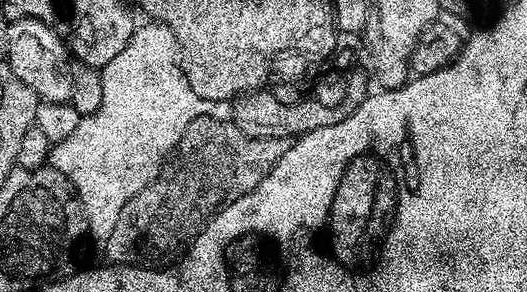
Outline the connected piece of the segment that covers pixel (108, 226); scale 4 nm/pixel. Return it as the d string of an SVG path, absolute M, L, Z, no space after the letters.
M158 22L143 23L136 27L129 38L129 46L125 46L125 50L121 50L121 54L117 54L117 58L113 58L113 62L106 64L101 70L103 85L100 108L90 116L82 117L77 130L56 143L51 150L50 167L55 168L60 175L66 176L67 181L71 183L83 209L90 239L92 236L99 242L105 242L113 234L113 226L117 226L117 218L121 218L121 210L128 200L141 194L141 190L145 190L153 181L159 179L187 127L203 116L216 115L216 101L204 100L198 96L193 90L188 73L179 69L181 56L172 32Z

